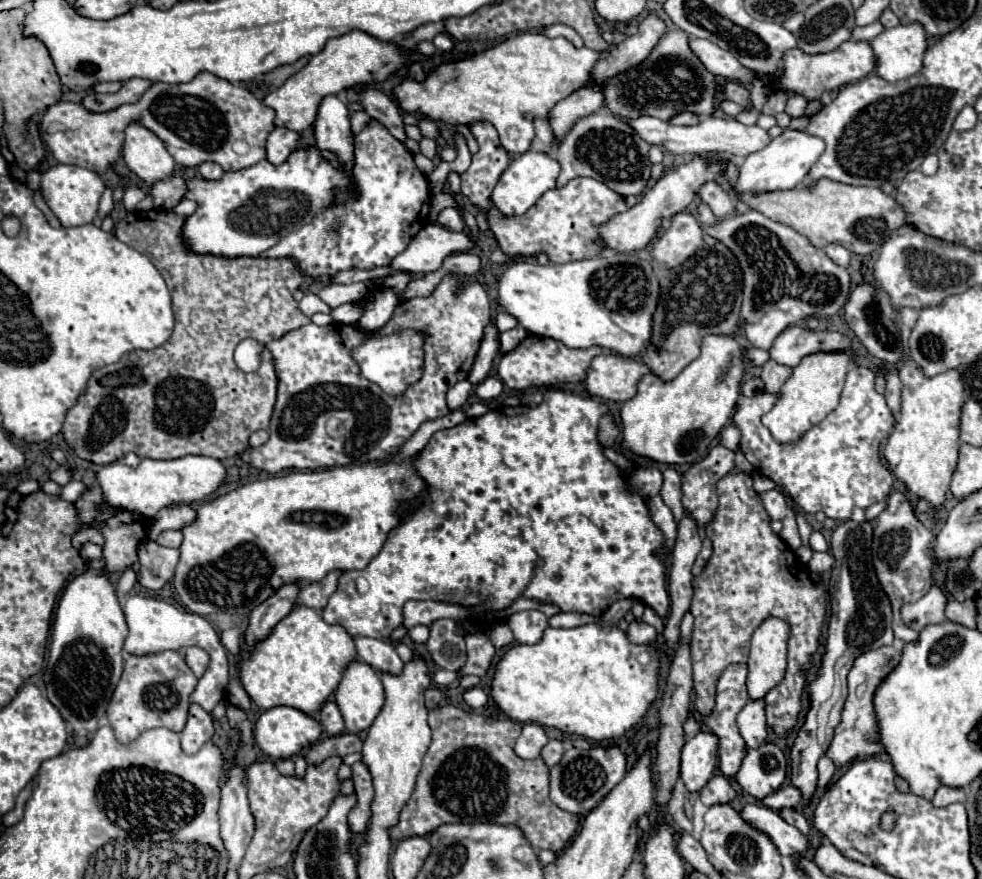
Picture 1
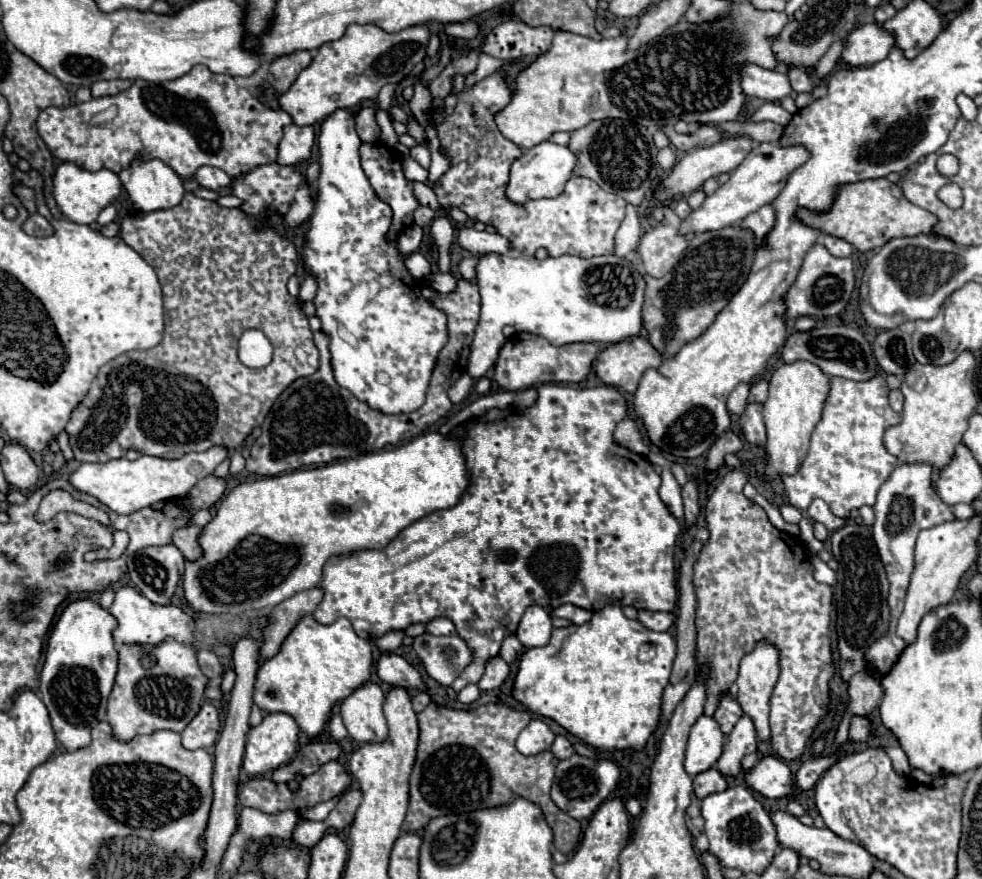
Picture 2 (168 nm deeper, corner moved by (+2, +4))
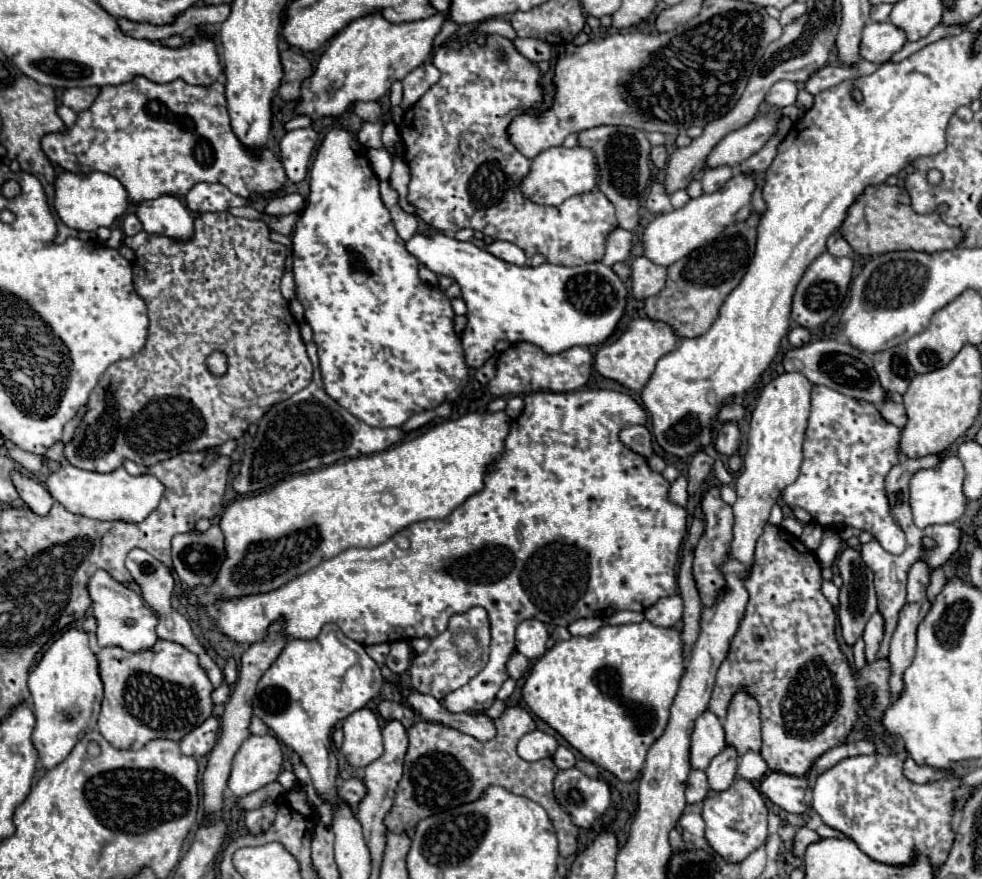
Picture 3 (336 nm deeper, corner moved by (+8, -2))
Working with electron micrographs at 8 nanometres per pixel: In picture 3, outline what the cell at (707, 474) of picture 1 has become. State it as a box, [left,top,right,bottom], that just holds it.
[715,423,739,455]

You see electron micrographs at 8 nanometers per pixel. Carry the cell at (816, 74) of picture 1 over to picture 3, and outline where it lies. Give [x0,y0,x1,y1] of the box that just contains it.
[861,21,907,65]

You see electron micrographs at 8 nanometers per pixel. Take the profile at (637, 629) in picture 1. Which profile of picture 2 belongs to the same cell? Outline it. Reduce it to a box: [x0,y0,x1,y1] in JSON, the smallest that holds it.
[637,609,675,631]

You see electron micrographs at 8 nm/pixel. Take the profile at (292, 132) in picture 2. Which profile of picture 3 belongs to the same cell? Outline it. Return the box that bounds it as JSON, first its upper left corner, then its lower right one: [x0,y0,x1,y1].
[281,129,317,183]

